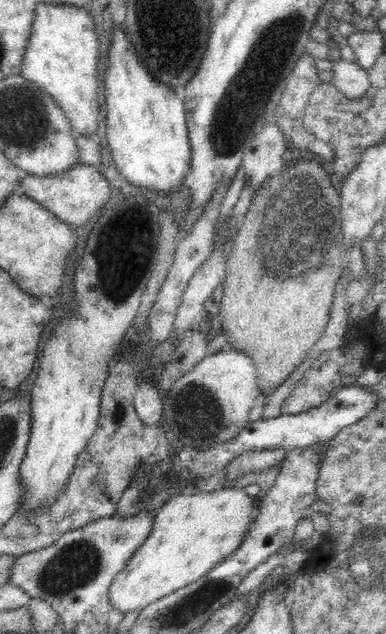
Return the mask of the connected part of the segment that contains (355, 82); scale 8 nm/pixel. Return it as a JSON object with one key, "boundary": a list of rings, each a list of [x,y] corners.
{"boundary":[[[334,54],[331,60],[333,63],[330,71],[332,83],[347,98],[359,98],[369,88],[367,71],[355,60],[343,59]]]}

